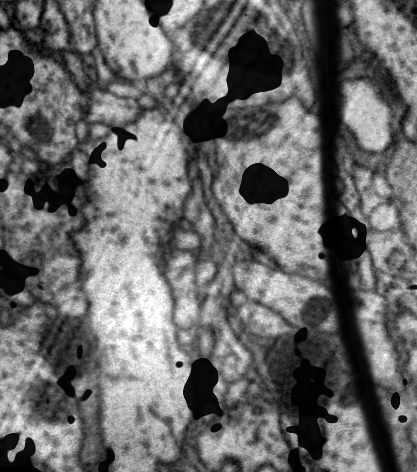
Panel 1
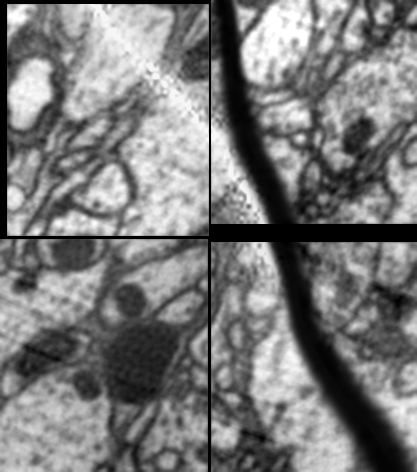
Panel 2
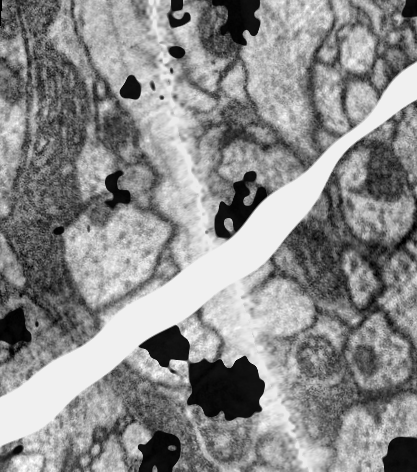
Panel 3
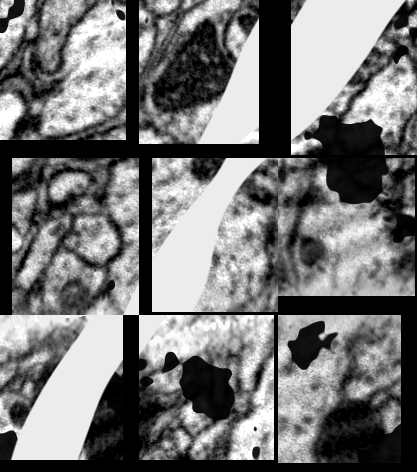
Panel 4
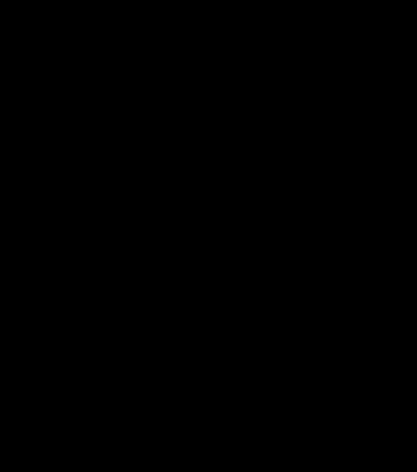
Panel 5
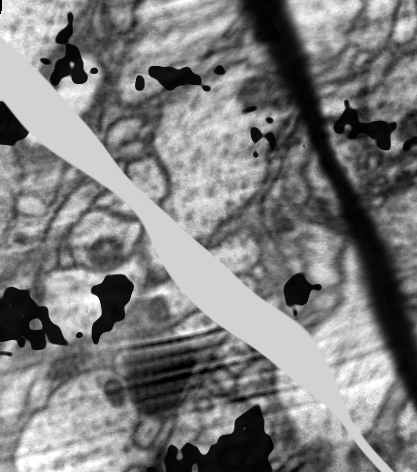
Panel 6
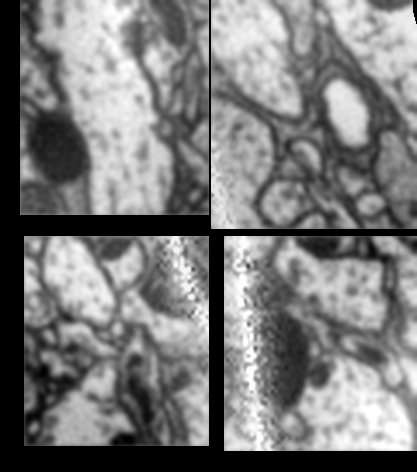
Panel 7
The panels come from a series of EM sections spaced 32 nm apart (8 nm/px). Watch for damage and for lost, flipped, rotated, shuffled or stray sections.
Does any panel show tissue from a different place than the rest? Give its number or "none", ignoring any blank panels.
3

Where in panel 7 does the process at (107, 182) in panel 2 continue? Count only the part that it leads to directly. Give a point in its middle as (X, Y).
(284, 201)

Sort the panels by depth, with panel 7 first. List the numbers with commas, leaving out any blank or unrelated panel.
7, 4, 6, 1, 2

